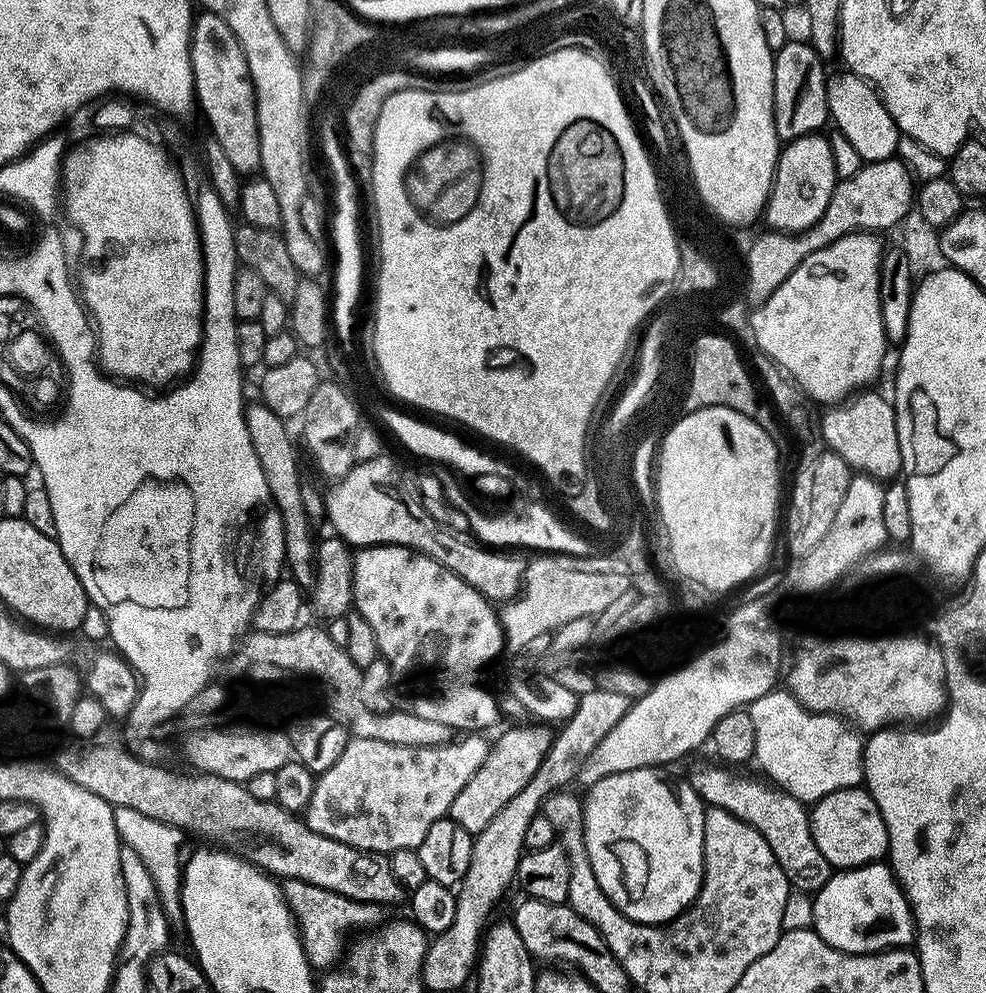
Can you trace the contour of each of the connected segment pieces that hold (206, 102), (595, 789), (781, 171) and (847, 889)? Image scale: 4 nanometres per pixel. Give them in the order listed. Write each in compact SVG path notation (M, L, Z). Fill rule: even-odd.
M204 12L195 17L192 26L192 69L194 70L194 82L196 83L196 102L199 111L204 111L204 116L208 119L208 128L211 139L221 144L222 150L226 150L226 158L230 158L230 166L234 166L237 174L245 174L244 172L252 172L248 174L256 174L261 171L260 163L262 162L262 146L260 145L260 127L258 126L258 106L256 105L256 91L254 90L254 82L250 74L250 66L246 62L246 54L242 50L242 46L238 42L238 38L234 38L234 30L230 30L230 26L226 26L226 22L222 22L222 18L218 18L213 12Z
M643 768L634 770L626 774L614 774L602 782L591 785L592 792L586 796L584 804L584 841L588 847L588 863L591 864L606 898L622 913L626 918L630 918L639 924L654 924L663 926L677 920L680 915L691 908L693 902L700 897L700 888L704 885L704 847L706 846L706 805L700 799L698 793L686 782L680 784L676 780L671 780L658 768Z
M824 134L791 141L781 151L776 167L776 181L768 199L767 226L773 233L803 233L822 221L830 207L838 179L835 172L834 150Z
M887 863L868 864L864 868L840 870L820 892L815 893L816 905L812 908L814 930L834 950L851 956L875 956L878 952L908 950L917 943L916 917L908 905L908 895L896 879L896 873Z

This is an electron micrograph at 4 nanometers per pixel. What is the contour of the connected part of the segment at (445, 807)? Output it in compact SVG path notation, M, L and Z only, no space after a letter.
M464 736L461 740L459 737L437 748L407 748L371 738L349 739L346 754L342 754L342 758L338 758L338 762L317 779L306 822L310 830L326 838L334 838L334 842L342 842L359 852L393 854L406 849L419 850L434 822L449 815L455 799L486 765L492 747L480 736Z

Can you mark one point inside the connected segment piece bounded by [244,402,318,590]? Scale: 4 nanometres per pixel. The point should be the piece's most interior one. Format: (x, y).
(269, 433)

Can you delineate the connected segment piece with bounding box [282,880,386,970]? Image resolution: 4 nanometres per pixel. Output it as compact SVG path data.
M286 880L283 881L282 887L284 900L296 920L296 927L300 930L300 940L304 943L304 952L313 969L331 970L337 967L349 947L350 942L346 938L350 932L372 930L385 923L385 909L381 905L354 902L342 894L322 890L322 886L310 886L310 882Z

